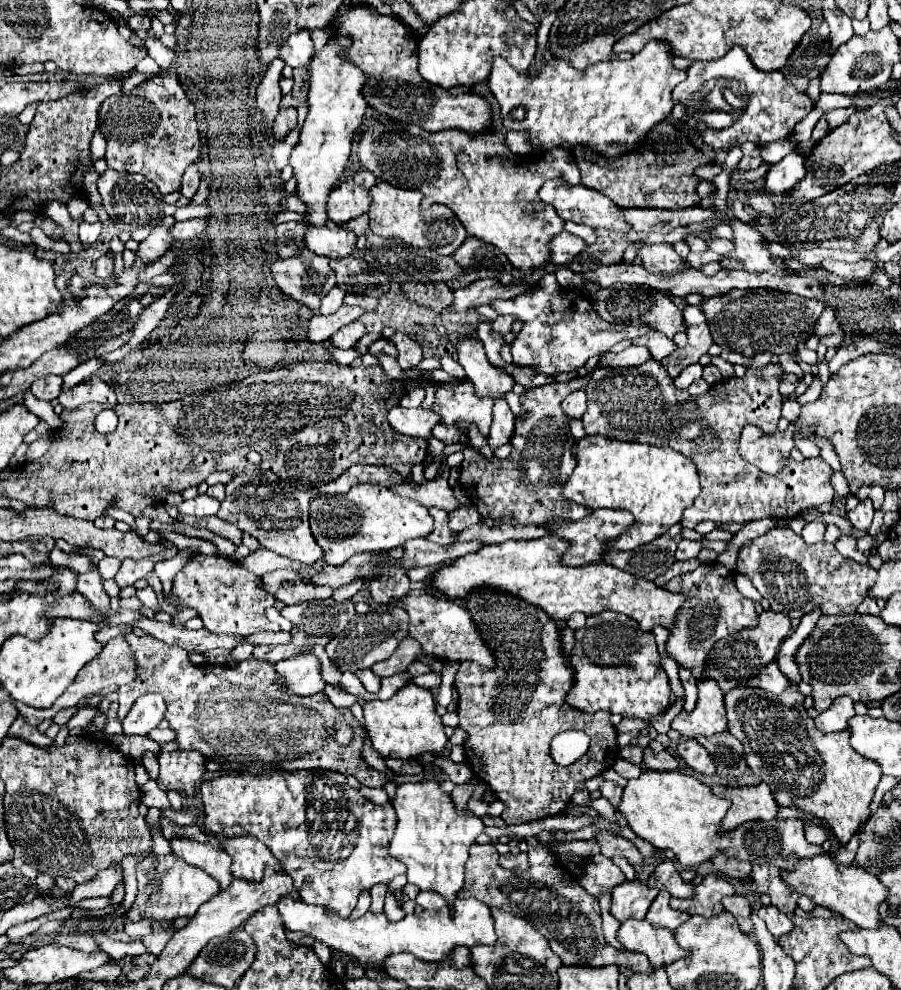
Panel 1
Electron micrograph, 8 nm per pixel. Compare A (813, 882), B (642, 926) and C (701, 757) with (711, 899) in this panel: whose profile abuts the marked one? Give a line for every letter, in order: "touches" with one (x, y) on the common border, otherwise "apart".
A: apart
B: apart
C: apart

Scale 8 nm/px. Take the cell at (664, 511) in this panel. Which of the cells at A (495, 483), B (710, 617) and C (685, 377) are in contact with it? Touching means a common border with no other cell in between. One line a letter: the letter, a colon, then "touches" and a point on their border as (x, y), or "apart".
A: touches (568, 478)
B: apart
C: apart

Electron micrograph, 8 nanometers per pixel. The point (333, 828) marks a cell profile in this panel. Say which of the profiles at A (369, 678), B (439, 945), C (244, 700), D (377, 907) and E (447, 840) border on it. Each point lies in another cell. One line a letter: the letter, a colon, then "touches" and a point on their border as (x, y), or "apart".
A: apart
B: touches (325, 908)
C: touches (289, 770)
D: touches (378, 883)
E: touches (392, 838)

